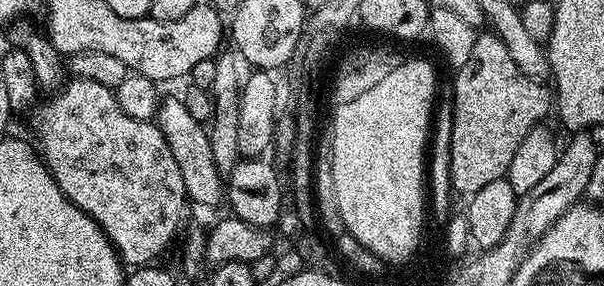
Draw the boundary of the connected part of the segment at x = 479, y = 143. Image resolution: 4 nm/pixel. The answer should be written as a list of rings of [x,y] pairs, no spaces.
[[[491,31],[476,36],[468,61],[458,66],[456,73],[459,74],[455,77],[453,92],[451,187],[456,194],[470,195],[493,183],[493,179],[507,176],[509,163],[513,163],[517,147],[521,147],[521,139],[542,122],[539,120],[550,109],[552,112],[553,97],[544,82],[529,79],[529,75],[513,63],[509,47]]]

